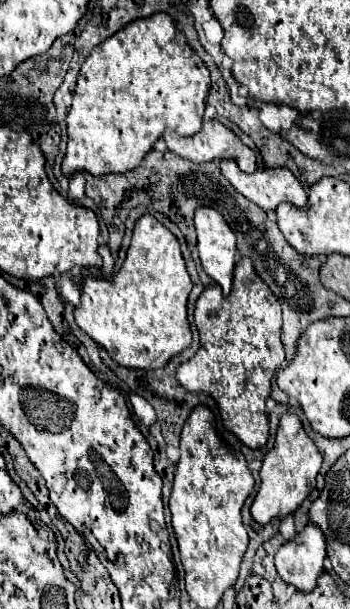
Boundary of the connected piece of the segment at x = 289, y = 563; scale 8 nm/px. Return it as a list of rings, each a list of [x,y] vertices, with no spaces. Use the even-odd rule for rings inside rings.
[[[307,524],[293,540],[287,540],[275,554],[279,576],[301,592],[315,588],[317,576],[323,572],[325,536],[315,524]]]

